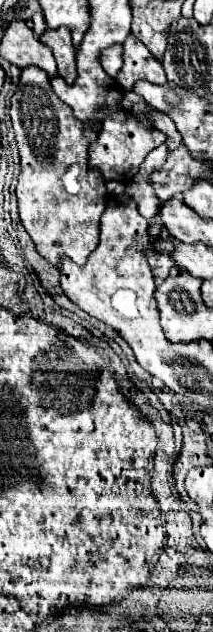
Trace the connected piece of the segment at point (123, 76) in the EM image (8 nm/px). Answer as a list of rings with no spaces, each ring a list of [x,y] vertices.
[[[134,35],[126,37],[126,41],[122,43],[122,49],[124,49],[122,51],[124,65],[118,71],[116,81],[122,85],[124,91],[130,91],[130,87],[138,79],[146,79],[146,81],[158,83],[158,85],[166,83],[162,65],[150,55],[150,51],[144,43],[138,43],[138,39],[134,39]]]

